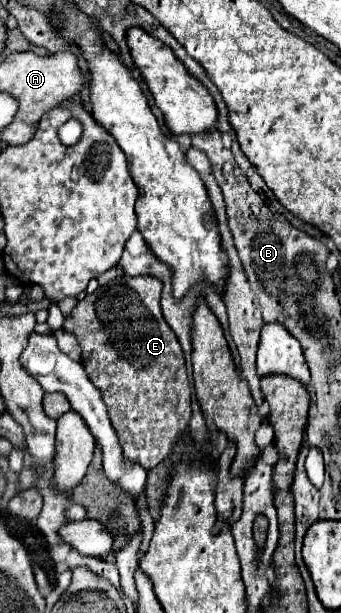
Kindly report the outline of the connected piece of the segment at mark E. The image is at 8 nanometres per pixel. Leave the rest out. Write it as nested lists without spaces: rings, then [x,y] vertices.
[[[122,276],[116,278],[116,292],[108,284],[86,294],[62,324],[64,332],[78,338],[82,366],[102,392],[124,456],[146,470],[152,470],[170,454],[178,432],[184,432],[190,422],[184,352],[162,316],[160,294],[162,284],[154,276]]]

